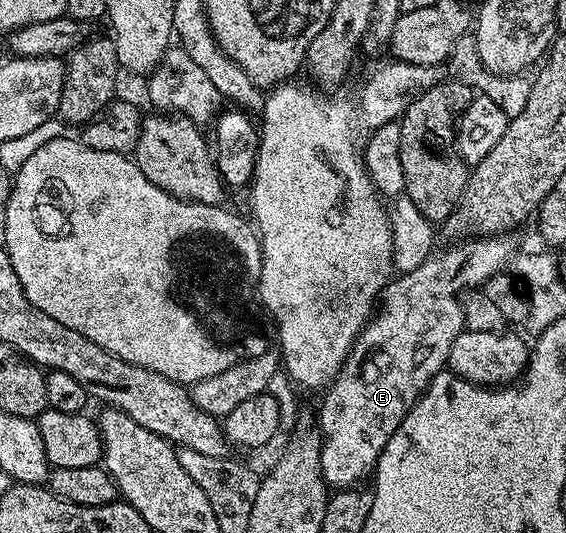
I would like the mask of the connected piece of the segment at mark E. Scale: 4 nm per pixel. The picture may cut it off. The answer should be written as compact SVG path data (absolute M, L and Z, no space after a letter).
M506 235L470 237L465 241L455 242L451 247L454 247L451 251L439 250L433 257L426 259L420 269L412 269L391 278L380 293L380 310L362 328L340 373L325 388L321 396L322 408L316 411L316 422L322 430L320 469L327 488L353 488L361 484L358 482L366 474L367 478L377 468L380 453L384 445L388 445L392 433L396 433L432 377L436 377L447 366L452 341L456 341L466 325L460 296L471 289L481 288L492 276L499 274L505 268L502 266L511 262L516 251L513 241Z

